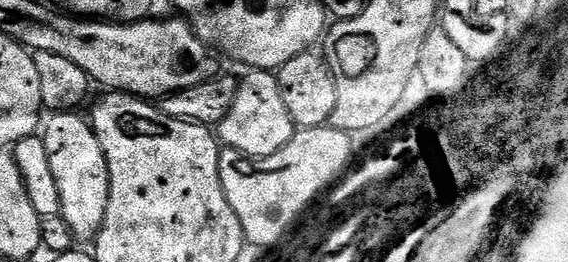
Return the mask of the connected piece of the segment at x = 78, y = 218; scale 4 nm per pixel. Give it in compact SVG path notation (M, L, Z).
M75 111L55 113L51 117L53 120L43 125L42 135L46 154L50 154L50 170L54 170L54 178L58 182L60 216L69 224L75 239L82 242L82 240L91 241L99 234L102 222L108 213L108 163L96 131L92 129L91 123L85 117L83 120L78 115Z

